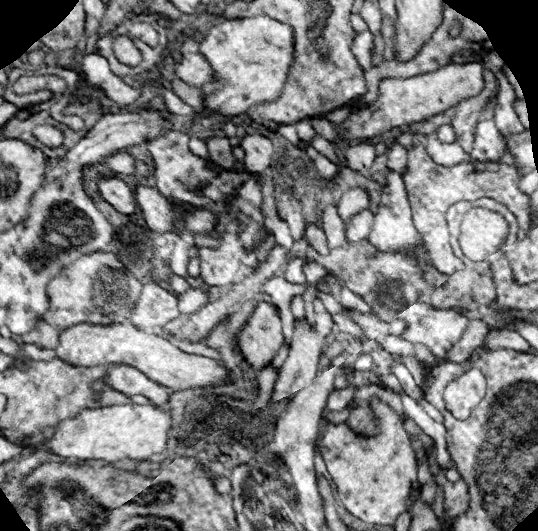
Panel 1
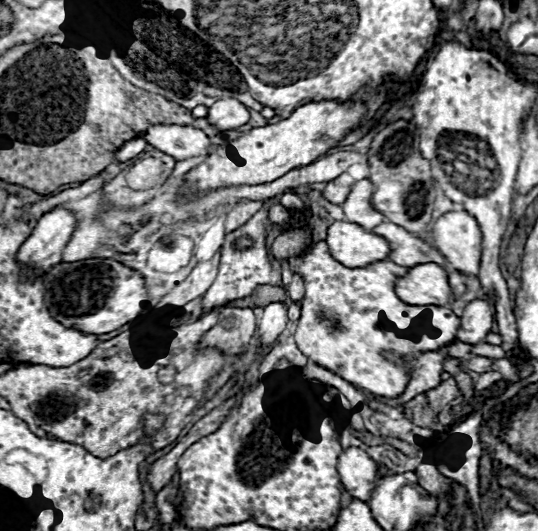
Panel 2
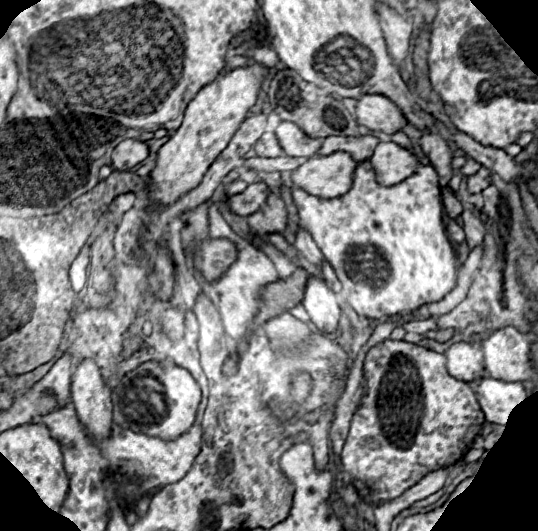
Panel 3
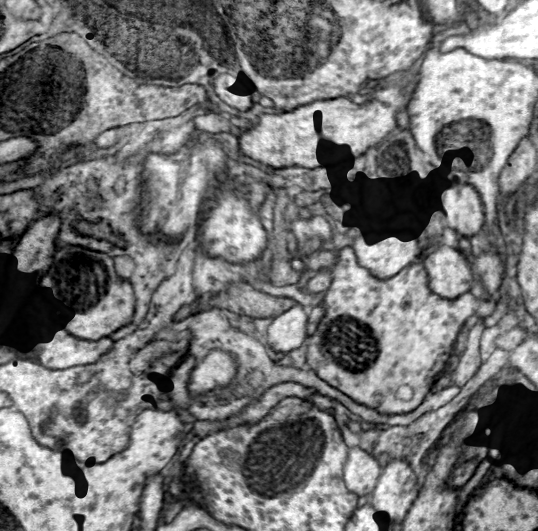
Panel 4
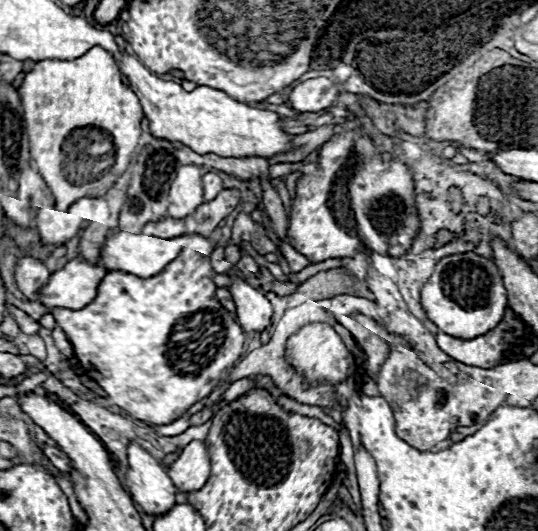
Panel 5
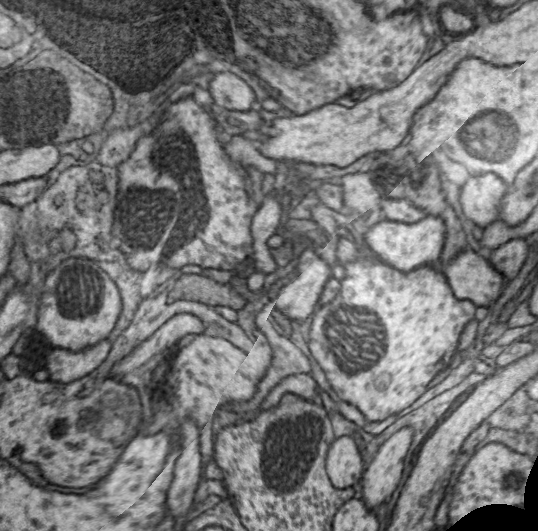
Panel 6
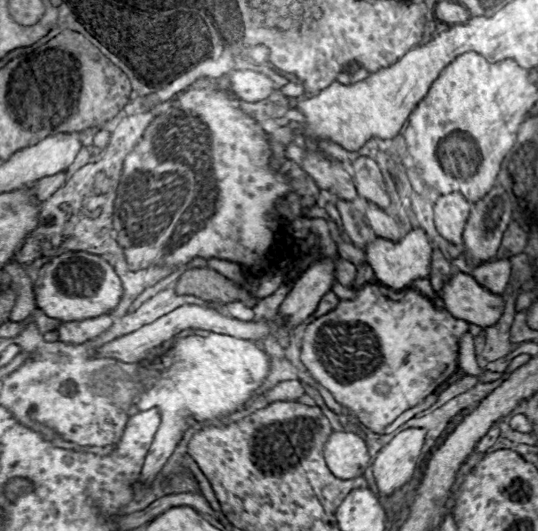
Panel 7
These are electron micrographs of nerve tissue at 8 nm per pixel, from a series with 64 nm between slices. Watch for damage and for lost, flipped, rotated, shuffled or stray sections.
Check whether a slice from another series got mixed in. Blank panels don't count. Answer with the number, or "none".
1

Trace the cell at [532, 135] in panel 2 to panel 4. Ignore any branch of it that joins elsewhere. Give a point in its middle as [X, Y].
[523, 163]

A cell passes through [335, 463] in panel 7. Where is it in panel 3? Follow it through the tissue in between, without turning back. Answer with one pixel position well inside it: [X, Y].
[464, 361]

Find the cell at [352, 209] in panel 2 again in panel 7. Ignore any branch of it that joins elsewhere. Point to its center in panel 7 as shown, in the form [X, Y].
[369, 182]

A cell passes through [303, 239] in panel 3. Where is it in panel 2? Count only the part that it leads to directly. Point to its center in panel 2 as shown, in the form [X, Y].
[297, 289]

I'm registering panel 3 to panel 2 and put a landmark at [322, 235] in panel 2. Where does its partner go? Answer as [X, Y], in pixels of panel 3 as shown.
[287, 187]

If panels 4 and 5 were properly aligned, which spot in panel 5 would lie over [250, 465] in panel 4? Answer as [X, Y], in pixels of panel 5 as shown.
[288, 456]

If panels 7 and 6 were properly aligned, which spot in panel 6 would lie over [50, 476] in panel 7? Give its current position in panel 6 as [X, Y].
[28, 523]

